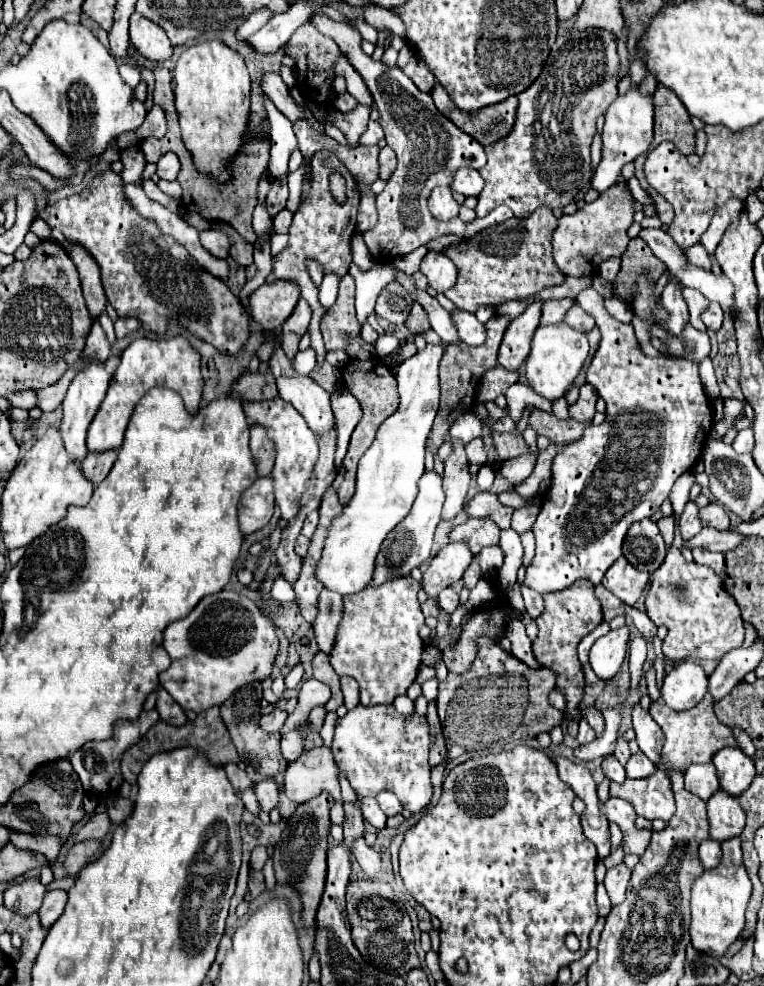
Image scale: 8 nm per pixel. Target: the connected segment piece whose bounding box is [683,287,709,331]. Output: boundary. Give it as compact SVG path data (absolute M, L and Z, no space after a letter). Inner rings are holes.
M683 287L683 297L685 297L685 301L687 301L687 305L689 305L689 313L691 313L691 325L695 327L695 329L701 329L701 331L707 331L707 327L705 327L705 323L701 321L701 313L705 311L705 307L709 305L709 301L701 295L701 293L697 293L695 289L687 289L687 287Z

